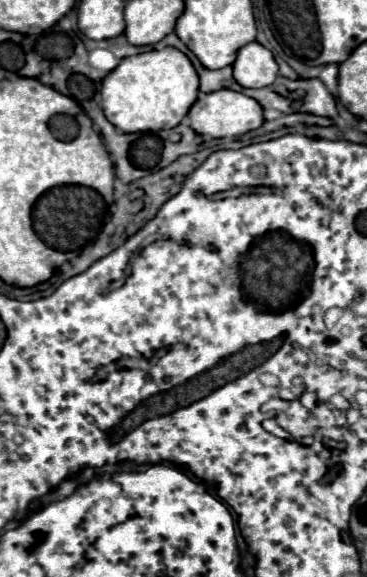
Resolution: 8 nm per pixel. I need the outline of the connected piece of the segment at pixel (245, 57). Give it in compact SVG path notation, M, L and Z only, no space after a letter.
M249 42L239 48L239 56L233 64L233 78L243 88L263 88L275 82L277 70L273 54L259 42Z

